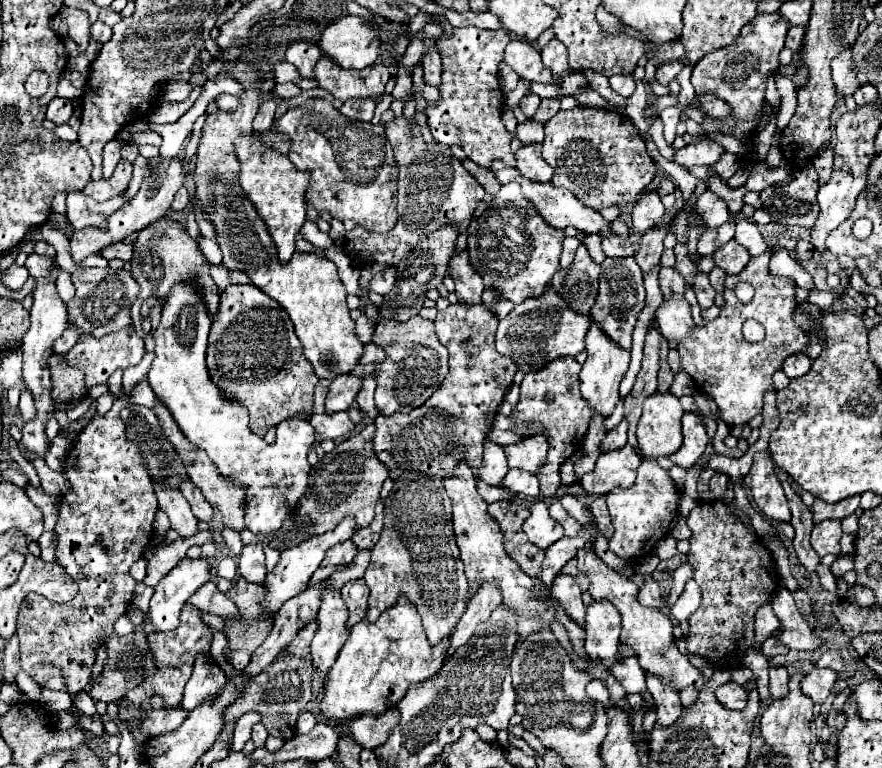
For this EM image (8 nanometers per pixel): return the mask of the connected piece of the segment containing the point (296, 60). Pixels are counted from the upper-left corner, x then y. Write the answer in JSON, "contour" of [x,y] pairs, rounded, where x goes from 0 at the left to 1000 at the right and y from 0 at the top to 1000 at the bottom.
{"contour":[[[334,55],[323,68],[323,78],[330,81],[337,89],[339,99],[344,102],[355,102],[355,89],[359,86],[362,76],[364,76],[364,68],[353,55]]]}

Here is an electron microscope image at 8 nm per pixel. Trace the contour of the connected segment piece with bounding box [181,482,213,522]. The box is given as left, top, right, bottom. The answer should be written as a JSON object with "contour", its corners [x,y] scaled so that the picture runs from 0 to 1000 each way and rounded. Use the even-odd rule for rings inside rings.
{"contour":[[[210,628],[210,630],[205,630],[205,641],[212,648],[212,654],[217,656],[223,677],[228,677],[228,680],[239,680],[241,677],[241,661],[232,651],[232,646],[228,643],[226,635],[221,635],[217,628]]]}

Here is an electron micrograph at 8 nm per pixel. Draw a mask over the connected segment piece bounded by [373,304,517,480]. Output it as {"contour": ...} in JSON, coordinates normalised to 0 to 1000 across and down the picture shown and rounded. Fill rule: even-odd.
{"contour":[[[518,396],[518,401],[509,398],[495,409],[493,432],[498,445],[509,456],[509,487],[477,531],[471,531],[464,539],[448,536],[446,542],[427,542],[423,586],[441,609],[443,625],[450,625],[459,615],[480,615],[502,622],[505,617],[511,617],[523,599],[527,599],[536,615],[543,612],[550,568],[559,557],[563,529],[573,518],[586,484],[586,477],[561,456],[561,430],[563,414],[550,401],[550,396],[534,401]],[[493,534],[507,542],[502,563],[457,563],[459,555]]]}

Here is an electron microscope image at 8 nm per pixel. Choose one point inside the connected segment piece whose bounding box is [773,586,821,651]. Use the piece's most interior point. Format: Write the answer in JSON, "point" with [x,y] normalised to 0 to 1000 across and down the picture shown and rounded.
{"point":[901,824]}

